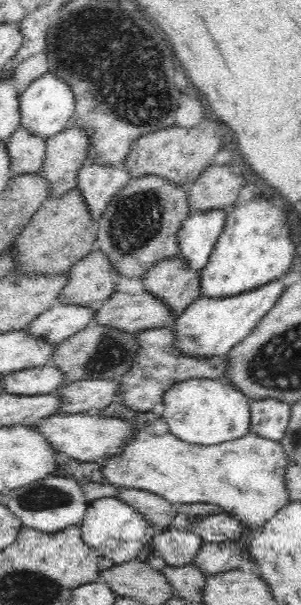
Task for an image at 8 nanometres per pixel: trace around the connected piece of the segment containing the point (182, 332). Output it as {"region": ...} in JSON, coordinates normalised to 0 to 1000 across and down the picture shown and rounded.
{"region":[[[934,458],[787,489],[661,489],[661,494],[595,519],[578,531],[581,575],[648,592],[754,588],[781,570],[847,544],[860,531],[880,524],[880,517],[894,516],[914,498],[934,491],[940,478],[947,471]]]}

